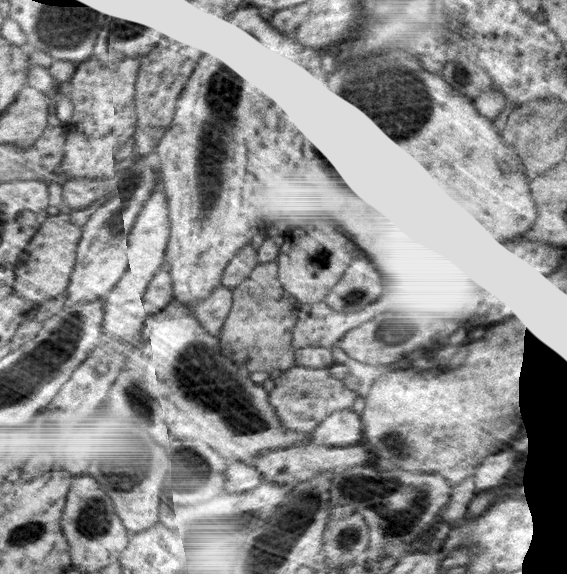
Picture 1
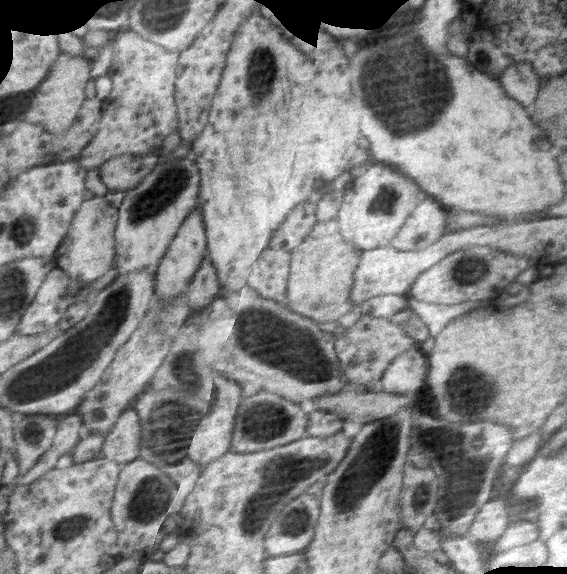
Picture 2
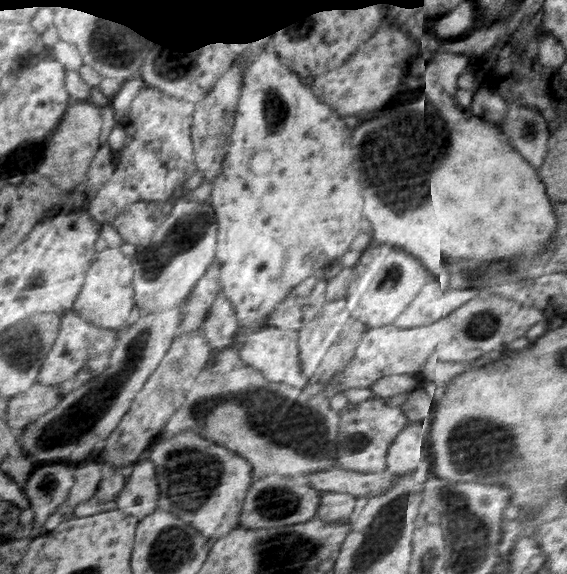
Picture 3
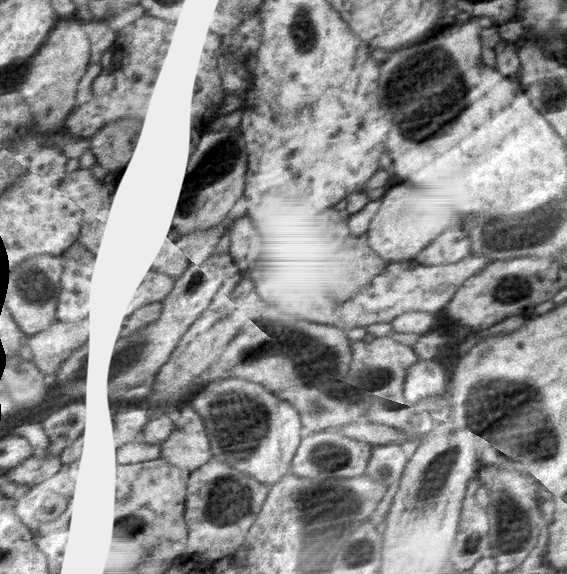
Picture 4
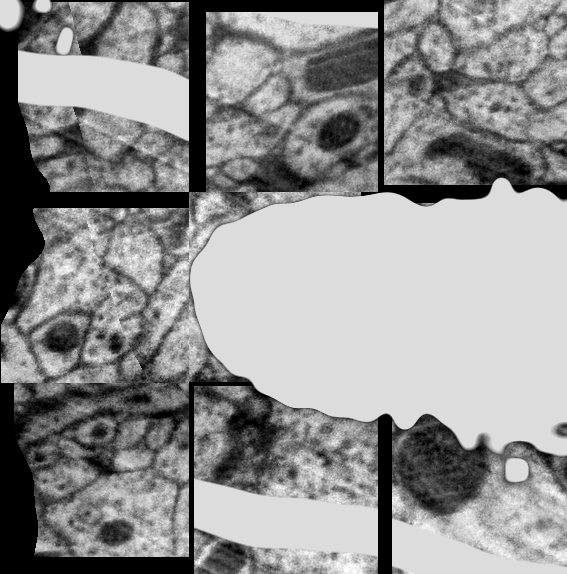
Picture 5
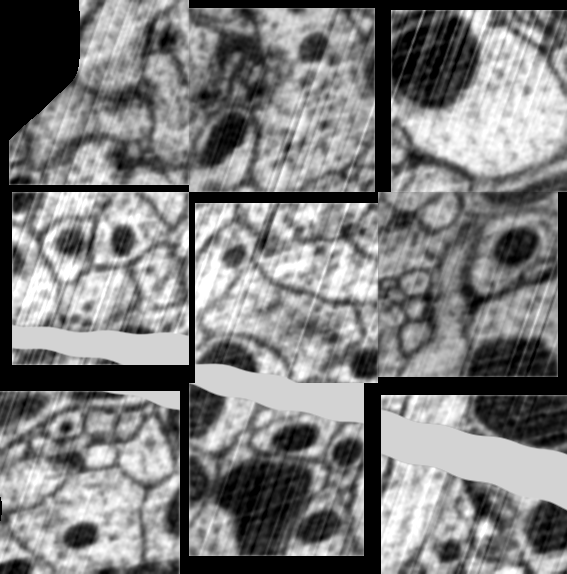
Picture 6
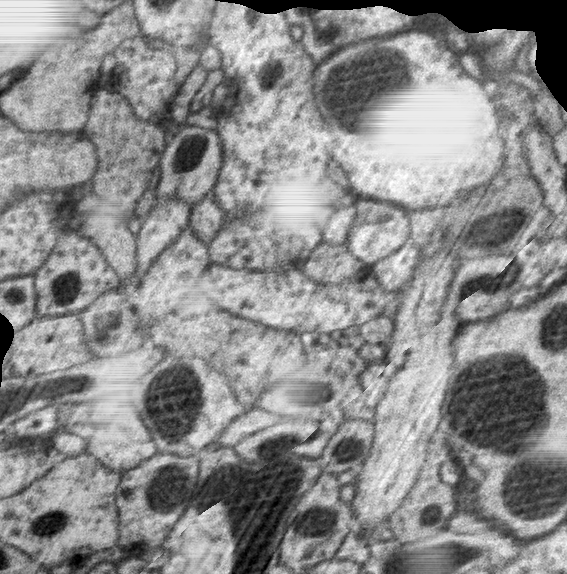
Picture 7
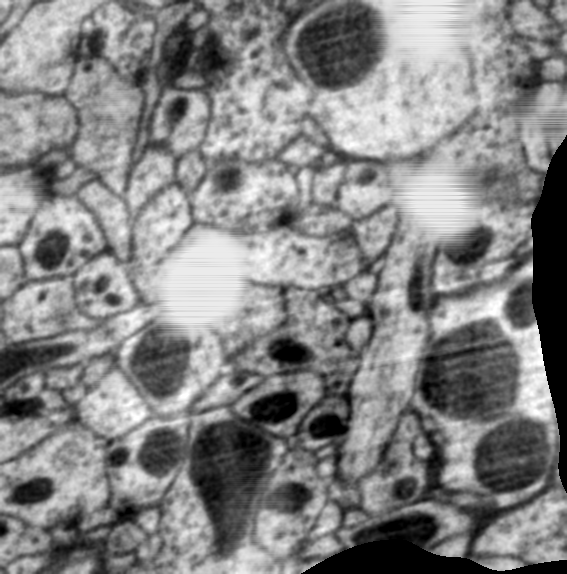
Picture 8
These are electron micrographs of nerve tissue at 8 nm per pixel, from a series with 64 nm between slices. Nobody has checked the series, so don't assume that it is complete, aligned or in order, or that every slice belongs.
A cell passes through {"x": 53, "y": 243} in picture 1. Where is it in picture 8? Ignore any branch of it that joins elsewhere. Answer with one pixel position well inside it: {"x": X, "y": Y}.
{"x": 111, "y": 210}

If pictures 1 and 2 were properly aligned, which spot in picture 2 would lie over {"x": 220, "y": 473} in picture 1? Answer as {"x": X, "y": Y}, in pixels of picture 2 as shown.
{"x": 296, "y": 418}

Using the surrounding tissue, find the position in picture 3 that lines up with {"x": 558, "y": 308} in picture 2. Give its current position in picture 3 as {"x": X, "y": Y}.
{"x": 563, "y": 362}

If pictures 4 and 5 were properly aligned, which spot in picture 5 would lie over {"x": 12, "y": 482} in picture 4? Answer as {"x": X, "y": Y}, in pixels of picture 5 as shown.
{"x": 44, "y": 489}

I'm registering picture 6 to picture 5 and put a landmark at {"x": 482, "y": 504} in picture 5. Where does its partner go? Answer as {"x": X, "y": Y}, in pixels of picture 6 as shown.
{"x": 479, "y": 102}

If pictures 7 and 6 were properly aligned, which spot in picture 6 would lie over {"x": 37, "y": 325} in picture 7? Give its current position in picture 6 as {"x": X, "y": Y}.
{"x": 95, "y": 274}

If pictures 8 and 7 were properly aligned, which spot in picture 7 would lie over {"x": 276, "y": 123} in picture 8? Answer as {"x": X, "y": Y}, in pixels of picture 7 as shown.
{"x": 295, "y": 164}

